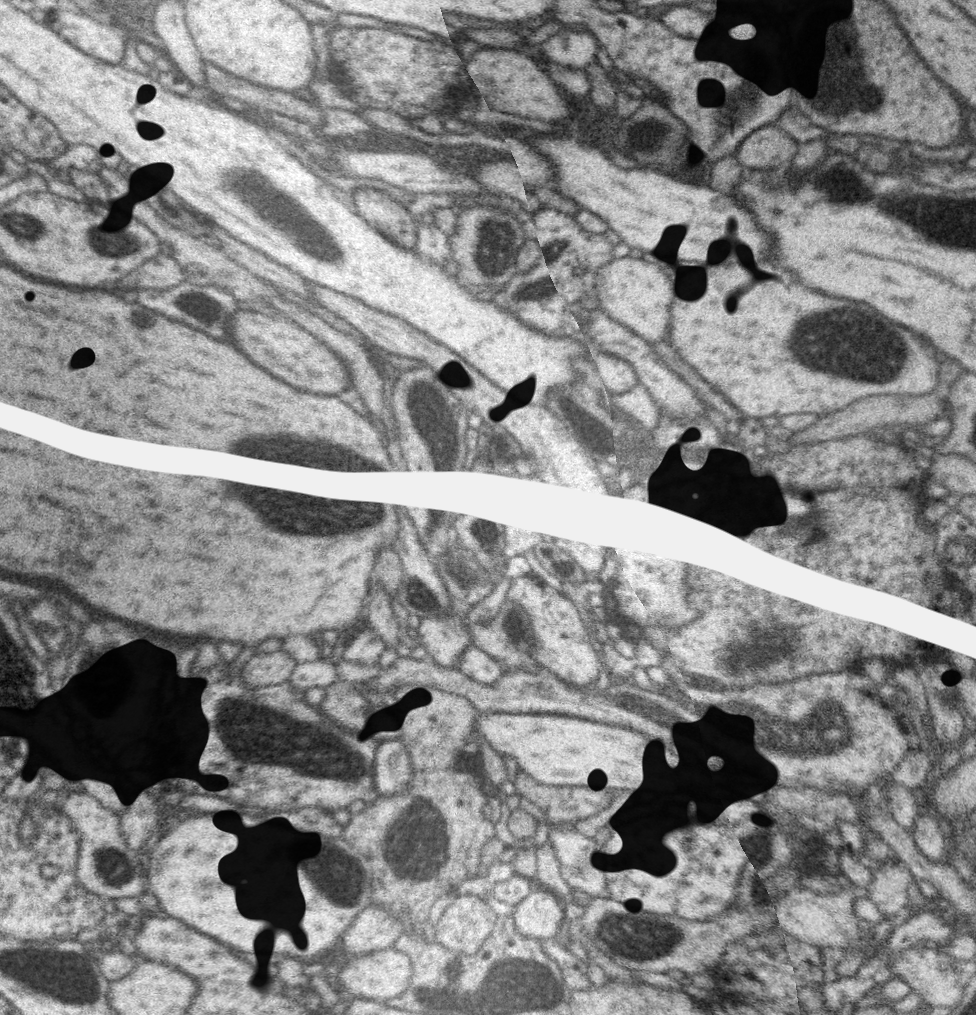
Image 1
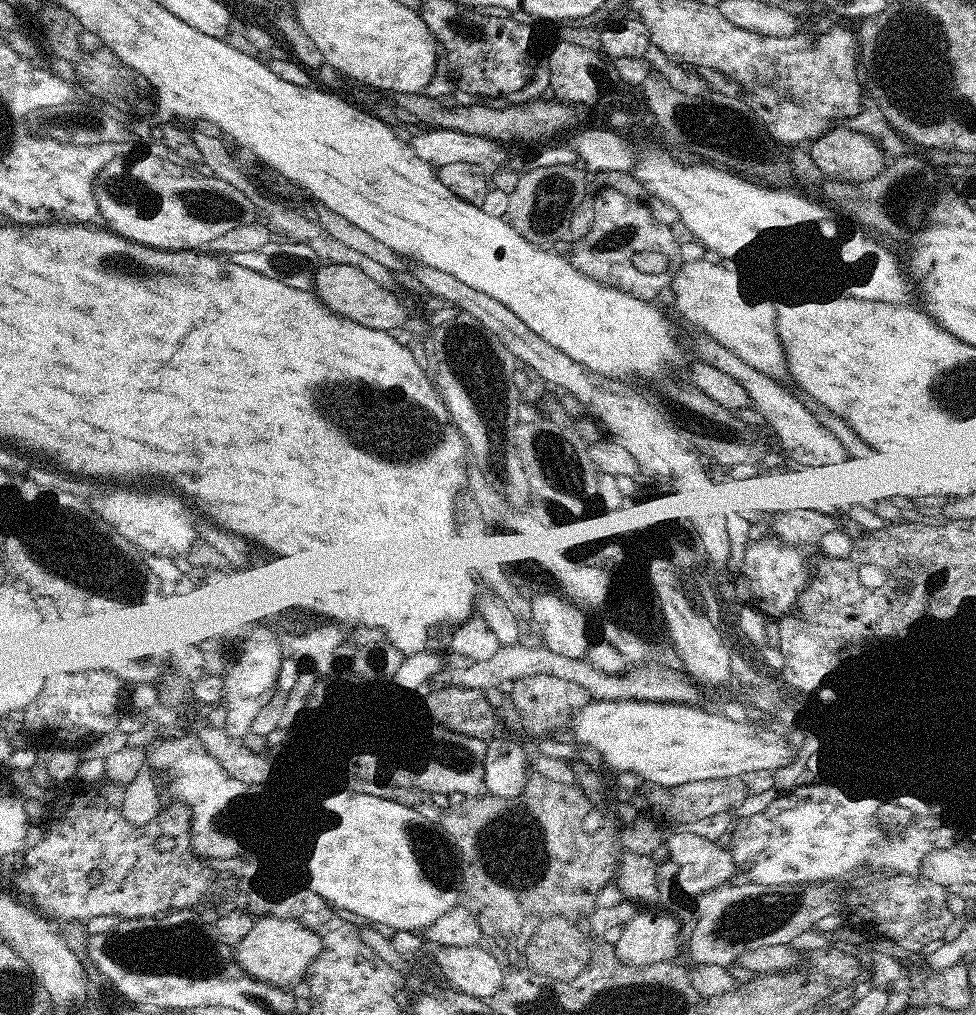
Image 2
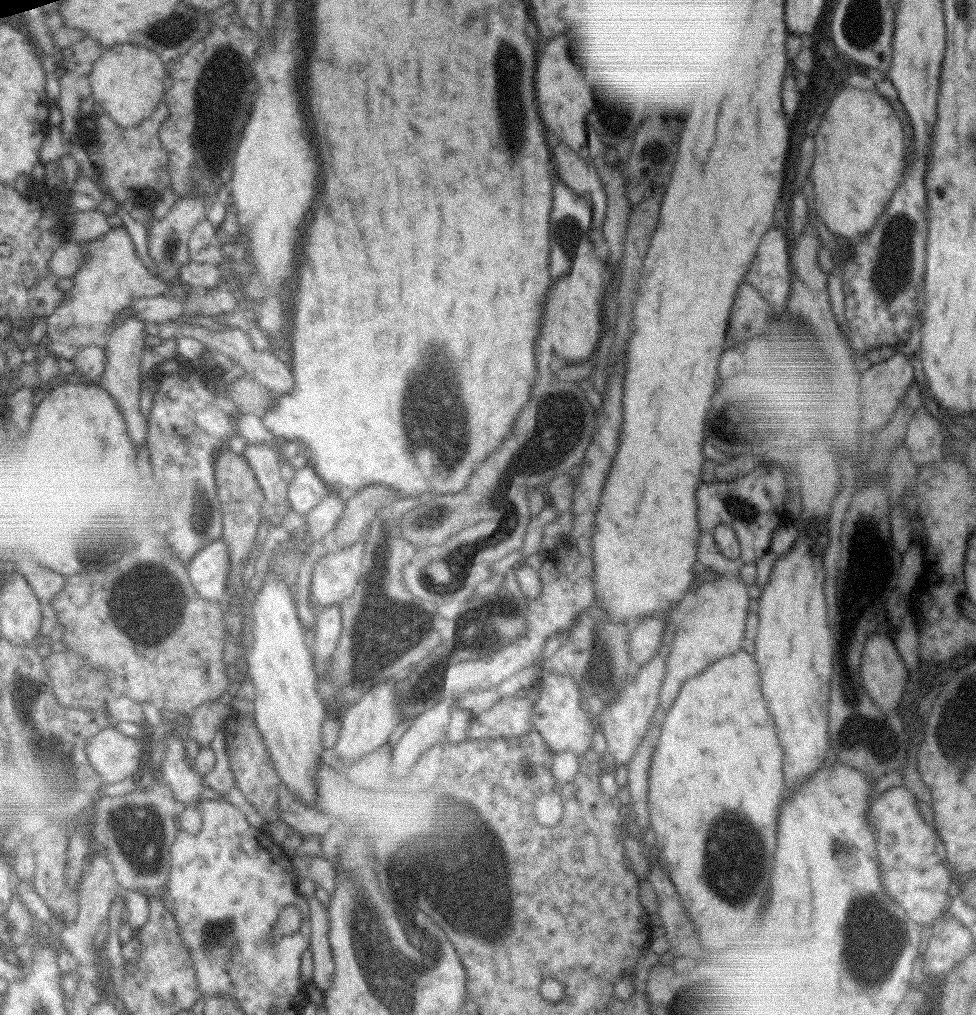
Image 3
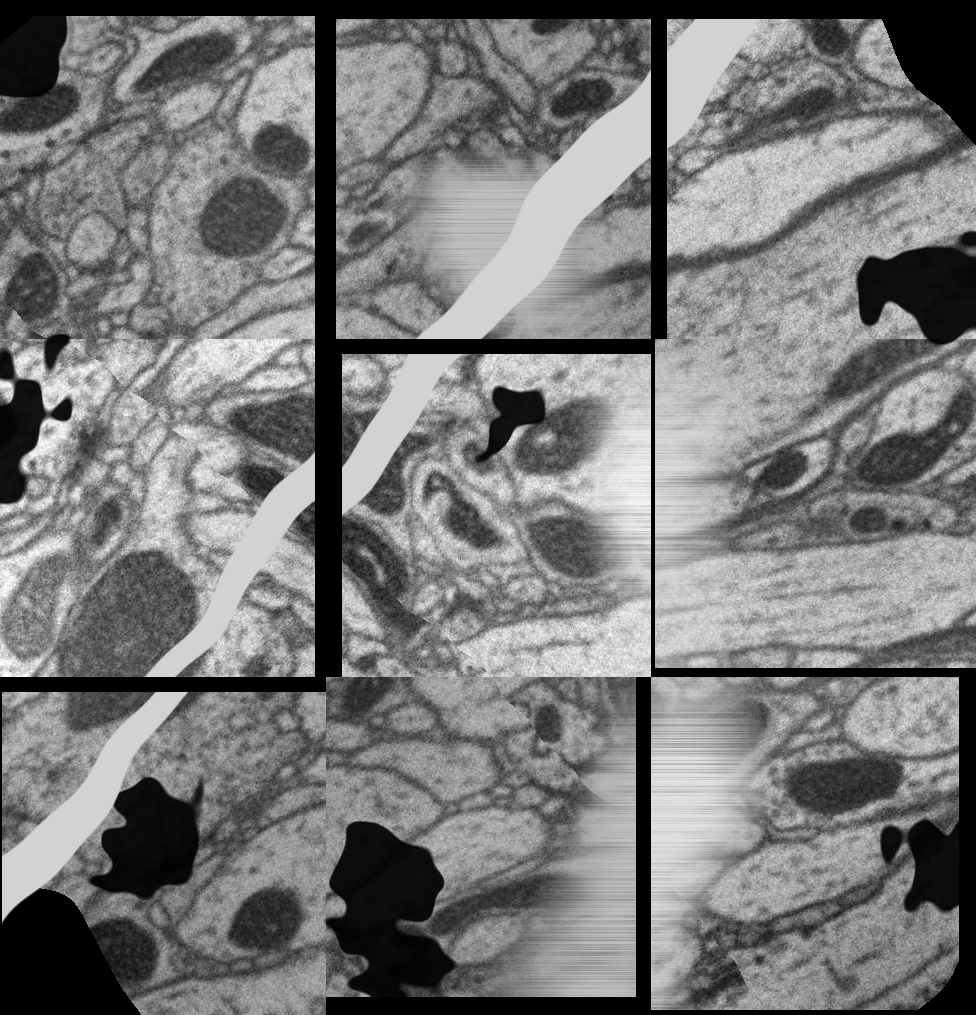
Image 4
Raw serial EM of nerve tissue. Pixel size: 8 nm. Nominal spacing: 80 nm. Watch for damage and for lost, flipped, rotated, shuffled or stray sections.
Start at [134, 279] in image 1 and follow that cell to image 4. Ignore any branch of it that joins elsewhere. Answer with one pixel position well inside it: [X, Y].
[855, 433]

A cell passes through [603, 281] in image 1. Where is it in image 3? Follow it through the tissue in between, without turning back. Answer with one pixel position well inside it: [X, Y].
[712, 631]

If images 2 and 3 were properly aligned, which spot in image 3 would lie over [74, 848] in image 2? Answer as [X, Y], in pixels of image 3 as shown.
[20, 218]

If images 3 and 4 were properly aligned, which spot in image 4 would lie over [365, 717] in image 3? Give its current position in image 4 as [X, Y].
[225, 447]

